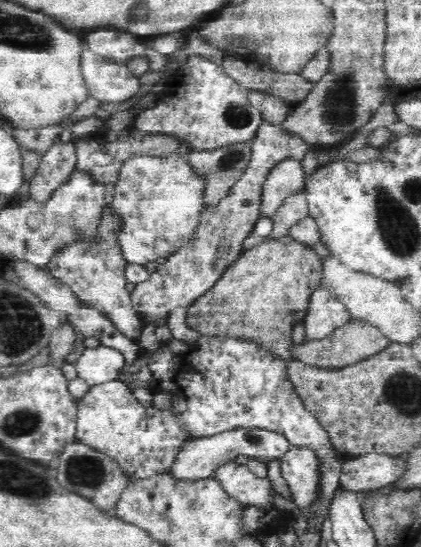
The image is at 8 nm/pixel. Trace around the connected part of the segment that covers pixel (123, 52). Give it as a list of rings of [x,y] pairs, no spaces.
[[[114,29],[92,31],[84,41],[93,54],[109,61],[127,64],[133,57],[146,56],[155,71],[164,71],[168,67],[168,56],[151,50],[139,43],[135,35],[120,33]]]

